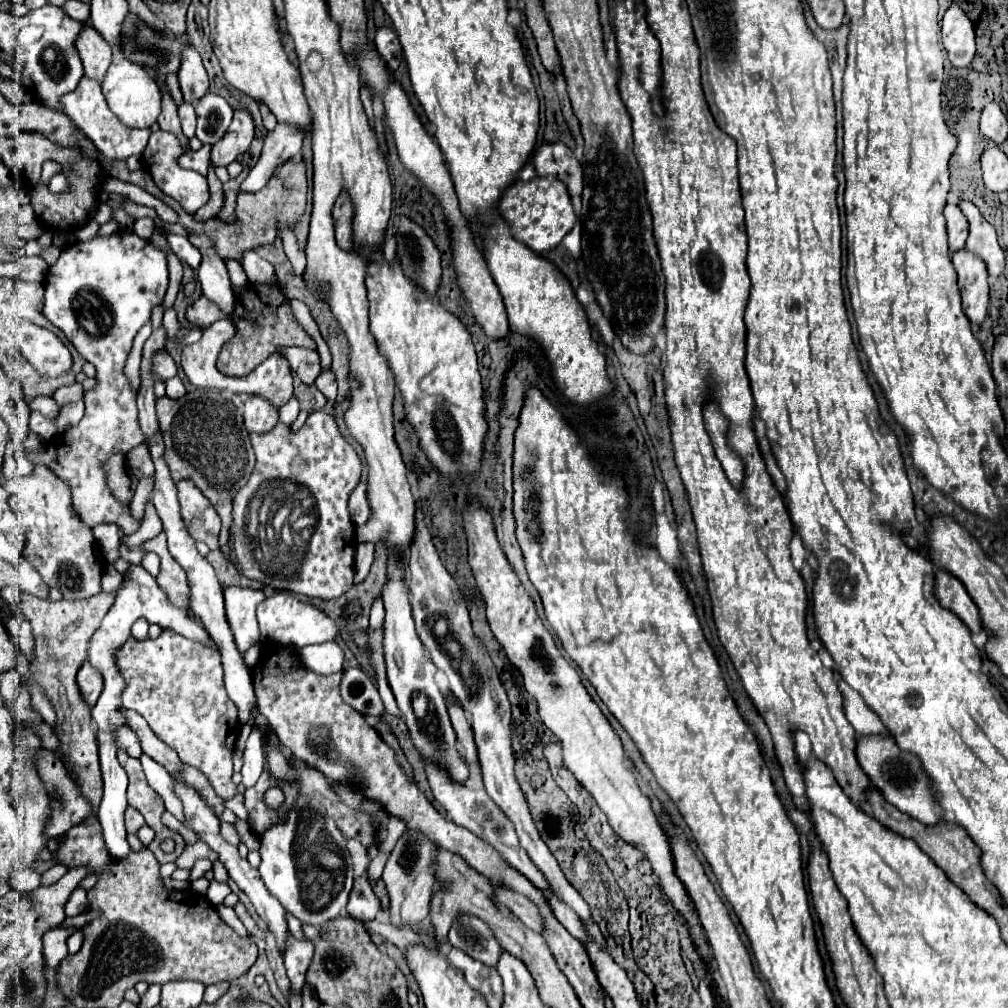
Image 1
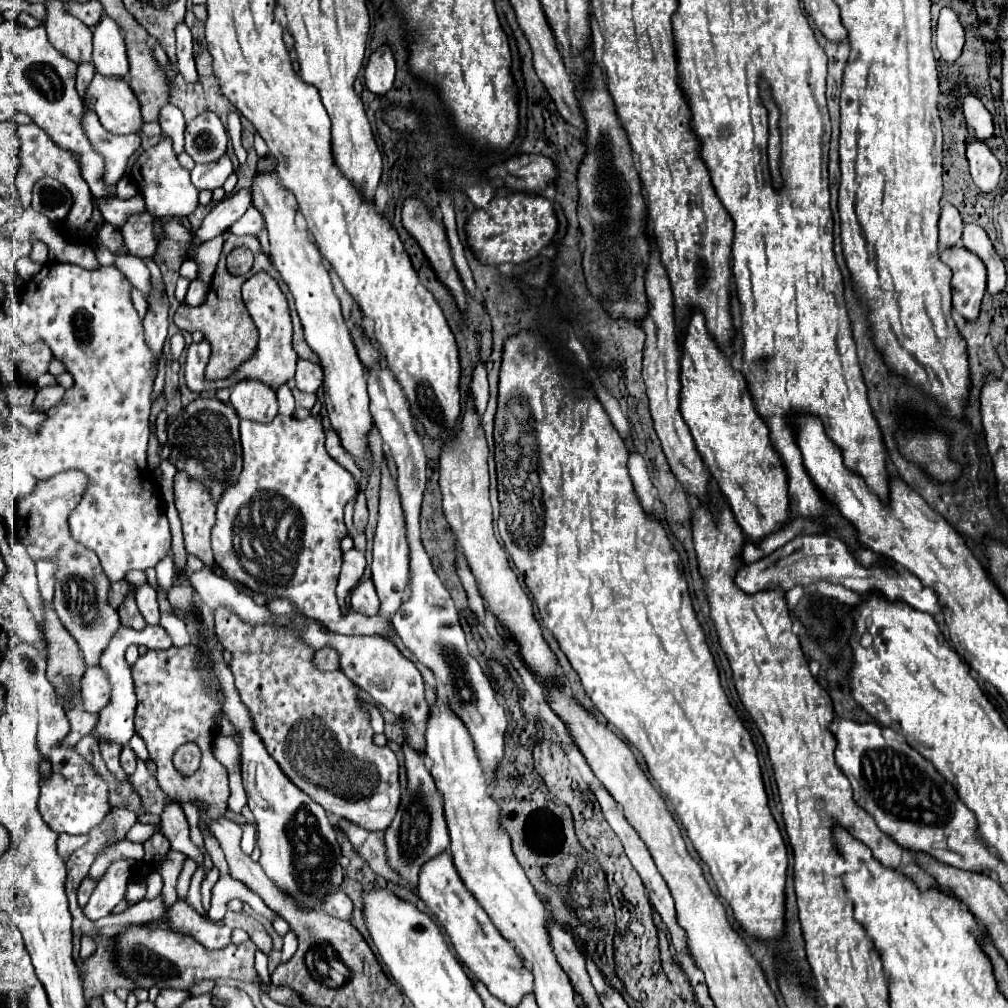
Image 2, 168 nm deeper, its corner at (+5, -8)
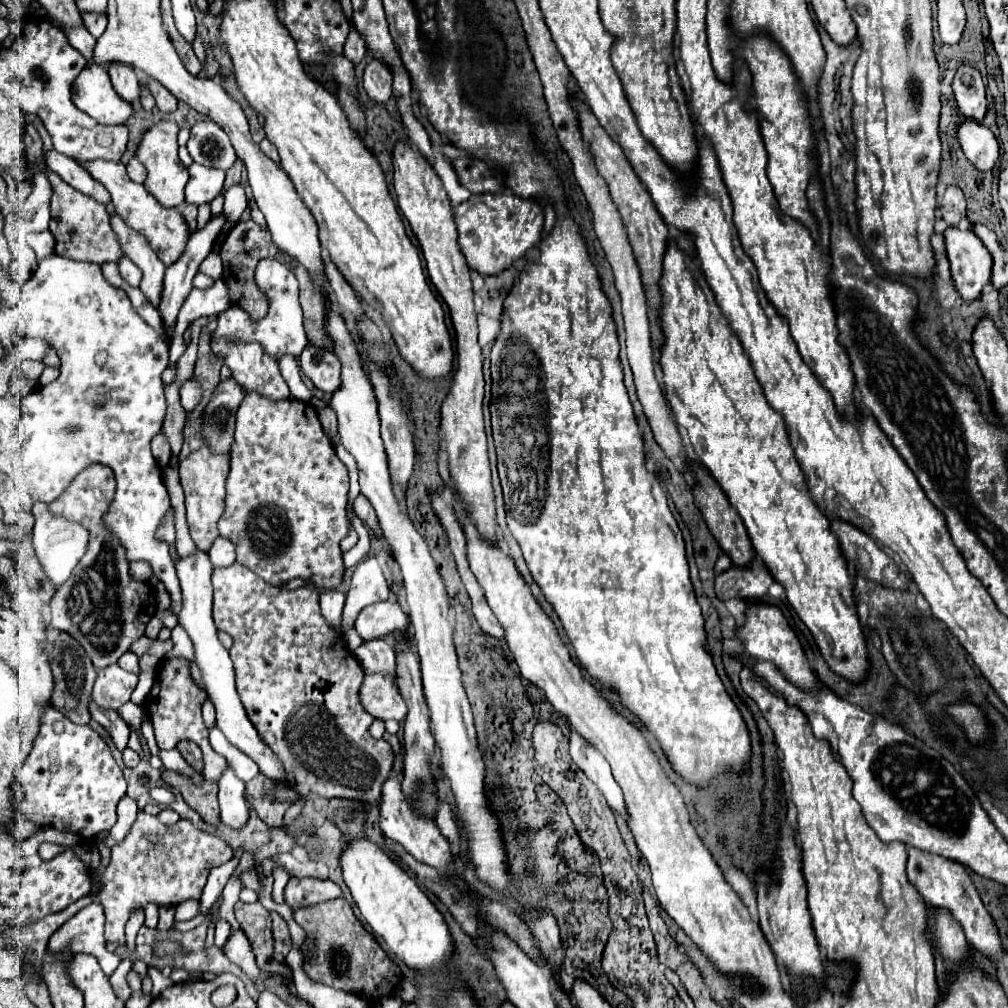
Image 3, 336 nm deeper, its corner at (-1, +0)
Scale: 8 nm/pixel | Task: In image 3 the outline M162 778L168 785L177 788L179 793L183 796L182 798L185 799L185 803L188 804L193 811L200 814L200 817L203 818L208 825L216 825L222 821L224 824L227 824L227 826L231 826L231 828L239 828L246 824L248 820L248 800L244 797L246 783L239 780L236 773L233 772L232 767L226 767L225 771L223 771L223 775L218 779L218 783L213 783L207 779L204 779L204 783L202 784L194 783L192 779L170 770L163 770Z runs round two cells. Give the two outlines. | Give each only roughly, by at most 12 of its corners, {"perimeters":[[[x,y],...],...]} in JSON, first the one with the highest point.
{"perimeters":[[[232,767],[218,779],[220,821],[231,828],[248,820],[246,783]],[[170,770],[162,778],[177,788],[205,823],[220,822],[218,783],[202,784]]]}

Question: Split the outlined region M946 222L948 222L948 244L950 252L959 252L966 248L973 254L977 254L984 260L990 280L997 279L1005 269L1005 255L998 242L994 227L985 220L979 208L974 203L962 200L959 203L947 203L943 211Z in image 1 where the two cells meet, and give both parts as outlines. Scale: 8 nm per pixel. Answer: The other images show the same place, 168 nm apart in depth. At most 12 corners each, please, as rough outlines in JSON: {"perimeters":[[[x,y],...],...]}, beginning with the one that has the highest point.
{"perimeters":[[[974,203],[957,206],[969,223],[965,248],[984,260],[990,280],[1005,269],[996,230]],[[957,203],[943,211],[950,252],[966,245],[969,223]]]}

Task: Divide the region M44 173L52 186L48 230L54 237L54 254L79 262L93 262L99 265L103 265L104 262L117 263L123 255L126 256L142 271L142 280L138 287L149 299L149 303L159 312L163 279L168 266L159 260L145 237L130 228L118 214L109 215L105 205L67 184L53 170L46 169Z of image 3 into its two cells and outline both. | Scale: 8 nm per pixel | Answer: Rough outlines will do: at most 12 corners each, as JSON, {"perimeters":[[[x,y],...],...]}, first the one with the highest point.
{"perimeters":[[[53,170],[54,254],[117,263],[123,252],[105,205]],[[110,215],[123,255],[142,271],[139,289],[159,312],[168,268],[144,236]]]}

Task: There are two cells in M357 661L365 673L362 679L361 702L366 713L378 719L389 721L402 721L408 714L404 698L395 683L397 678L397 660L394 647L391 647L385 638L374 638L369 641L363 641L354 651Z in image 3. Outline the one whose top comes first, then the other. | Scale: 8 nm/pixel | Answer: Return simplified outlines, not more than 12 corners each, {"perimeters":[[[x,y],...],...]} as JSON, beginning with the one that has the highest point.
{"perimeters":[[[385,638],[354,651],[366,675],[397,678],[394,647]],[[365,675],[360,697],[378,720],[402,721],[404,698],[390,676]]]}

